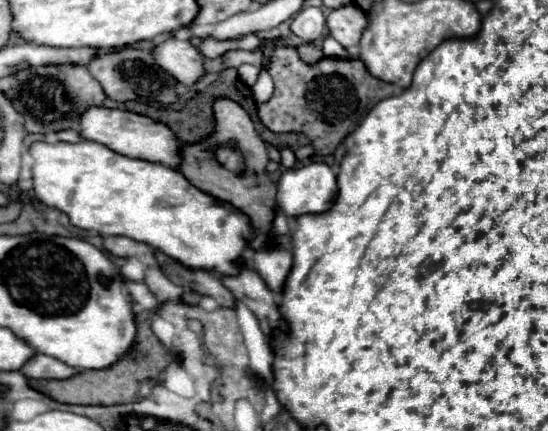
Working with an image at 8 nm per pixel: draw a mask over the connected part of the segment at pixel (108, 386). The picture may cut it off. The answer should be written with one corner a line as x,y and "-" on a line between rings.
154,310
138,314
138,318
136,318
138,334
136,334
132,348
112,366
108,366
104,370
82,370
82,372
78,372
66,380
30,380
28,386
46,394
48,398
54,398
56,402
62,402
62,404
110,406
110,404
126,404
126,402
138,400
140,398
140,384
150,380
150,378
158,378
160,374
164,374
166,362
172,358
170,354
164,352
162,344
158,342
158,338
150,330
152,314
154,314

